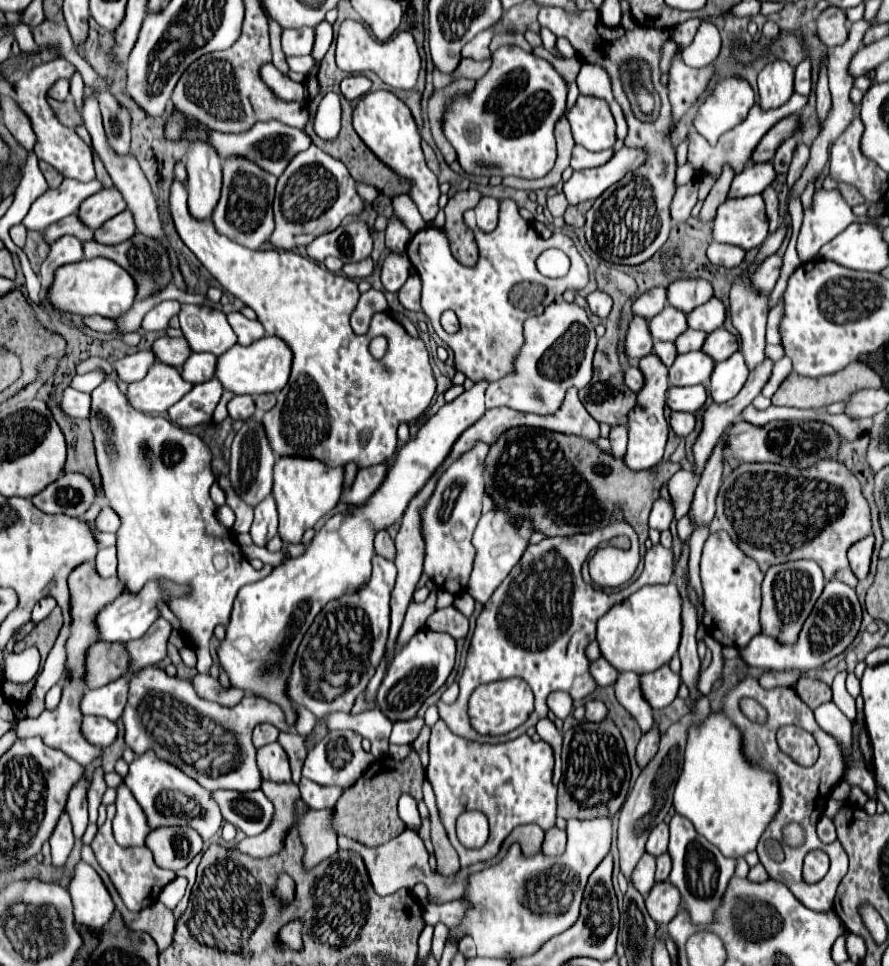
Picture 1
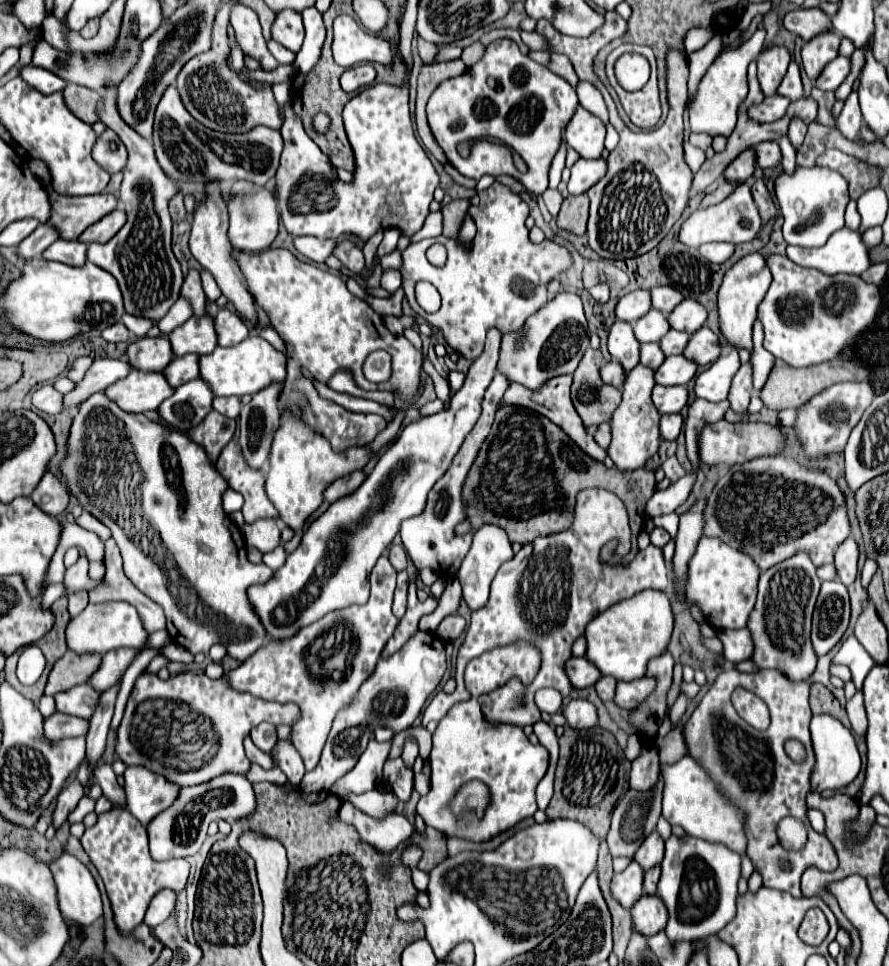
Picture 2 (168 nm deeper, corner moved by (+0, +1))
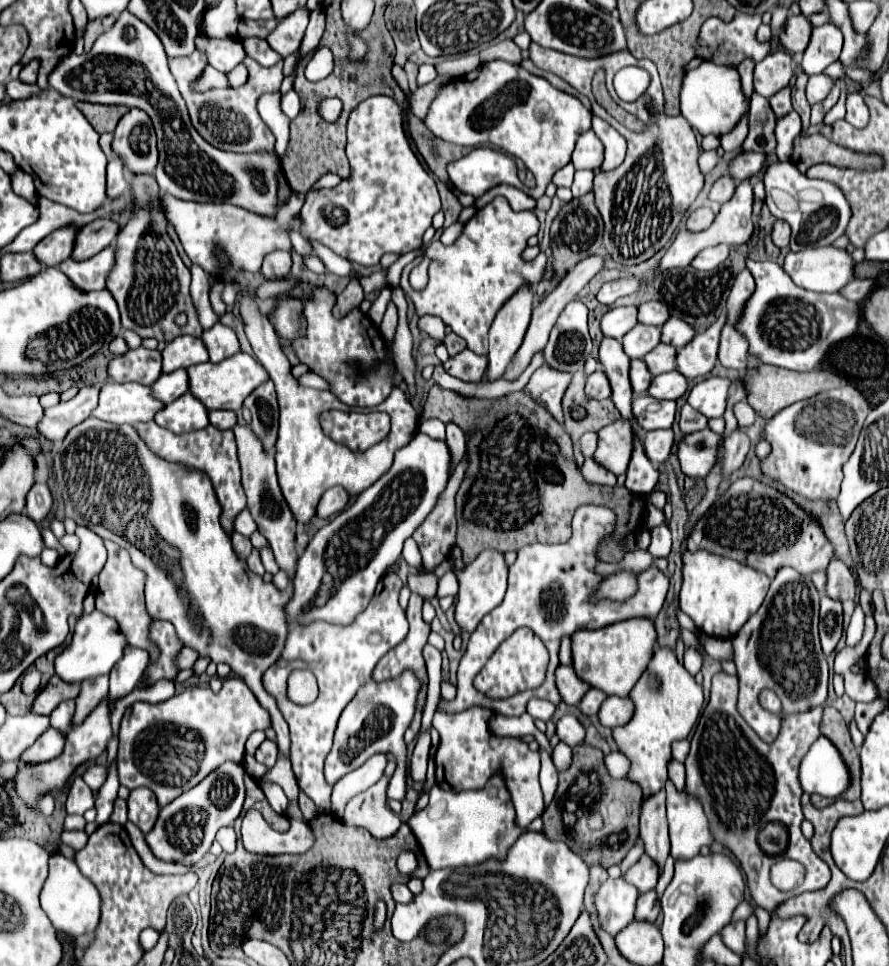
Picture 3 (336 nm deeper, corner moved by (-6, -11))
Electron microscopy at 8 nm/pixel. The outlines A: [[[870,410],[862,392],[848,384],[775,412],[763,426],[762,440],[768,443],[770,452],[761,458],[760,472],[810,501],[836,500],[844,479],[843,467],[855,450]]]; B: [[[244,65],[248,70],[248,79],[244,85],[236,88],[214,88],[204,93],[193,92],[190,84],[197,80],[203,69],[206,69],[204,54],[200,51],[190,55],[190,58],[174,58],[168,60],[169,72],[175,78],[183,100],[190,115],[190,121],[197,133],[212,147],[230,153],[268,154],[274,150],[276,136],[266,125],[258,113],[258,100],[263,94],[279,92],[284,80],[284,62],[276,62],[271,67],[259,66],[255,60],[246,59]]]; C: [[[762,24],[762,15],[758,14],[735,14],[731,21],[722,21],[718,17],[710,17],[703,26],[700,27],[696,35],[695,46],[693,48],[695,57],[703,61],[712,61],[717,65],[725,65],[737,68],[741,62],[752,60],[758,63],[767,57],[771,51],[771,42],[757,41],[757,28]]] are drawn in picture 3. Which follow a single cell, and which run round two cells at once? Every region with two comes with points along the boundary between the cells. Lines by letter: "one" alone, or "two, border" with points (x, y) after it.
A: one
B: one
C: one

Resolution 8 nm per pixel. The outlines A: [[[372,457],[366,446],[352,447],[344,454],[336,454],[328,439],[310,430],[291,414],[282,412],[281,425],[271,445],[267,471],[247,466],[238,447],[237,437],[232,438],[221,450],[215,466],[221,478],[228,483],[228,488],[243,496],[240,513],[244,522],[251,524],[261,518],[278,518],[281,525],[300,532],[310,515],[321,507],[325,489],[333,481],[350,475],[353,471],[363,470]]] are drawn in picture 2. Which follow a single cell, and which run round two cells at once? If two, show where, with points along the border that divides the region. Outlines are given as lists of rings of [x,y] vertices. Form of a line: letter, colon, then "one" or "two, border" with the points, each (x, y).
A: two, border (266, 471), (264, 483), (266, 496), (276, 509), (278, 517)

